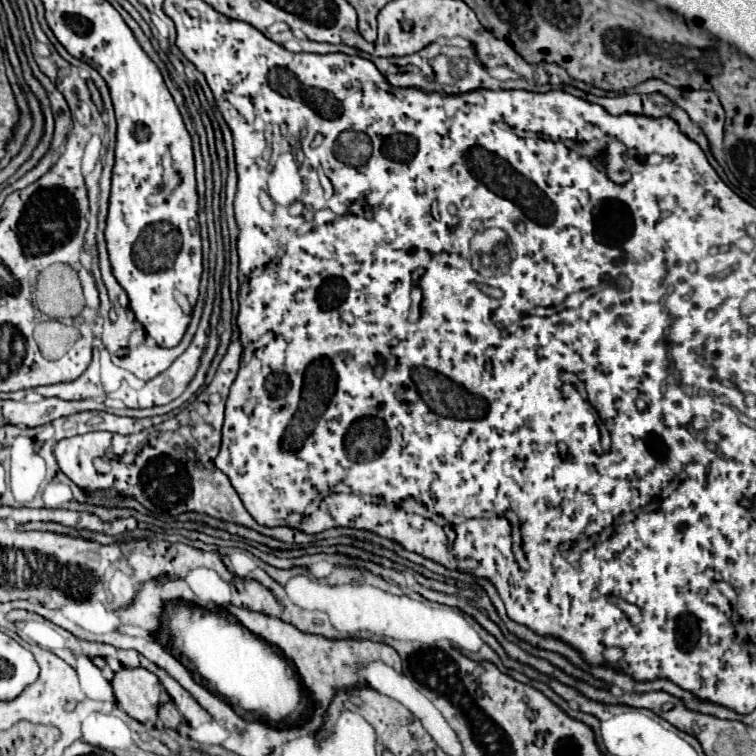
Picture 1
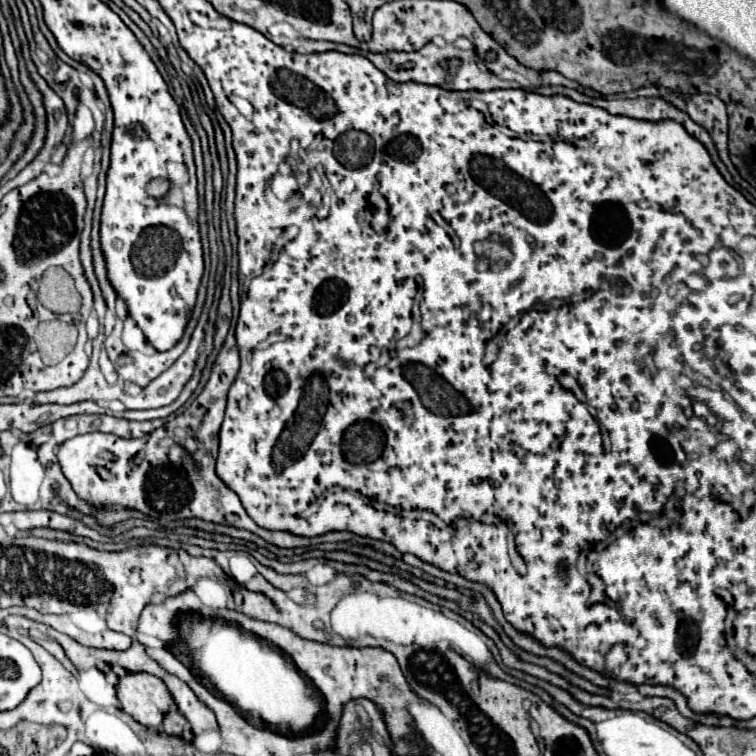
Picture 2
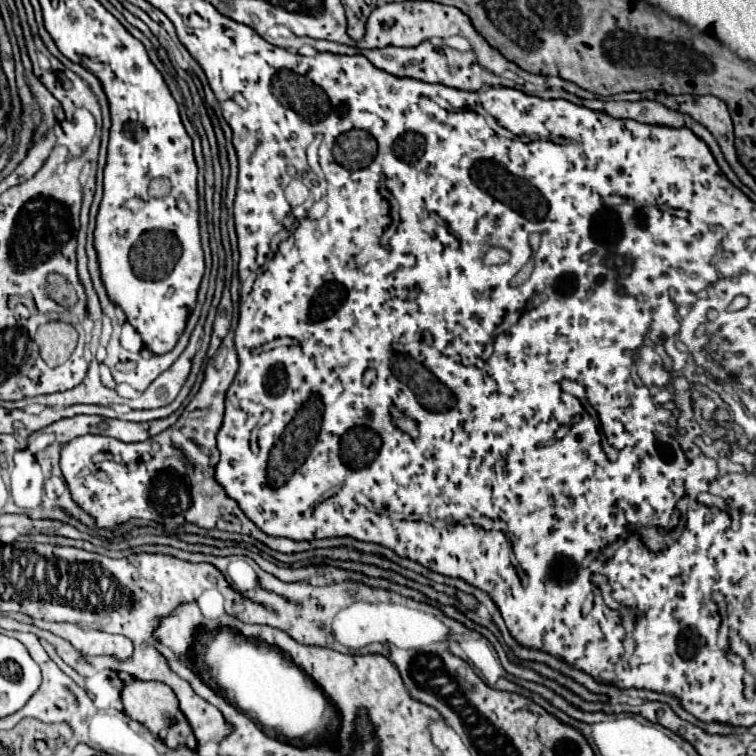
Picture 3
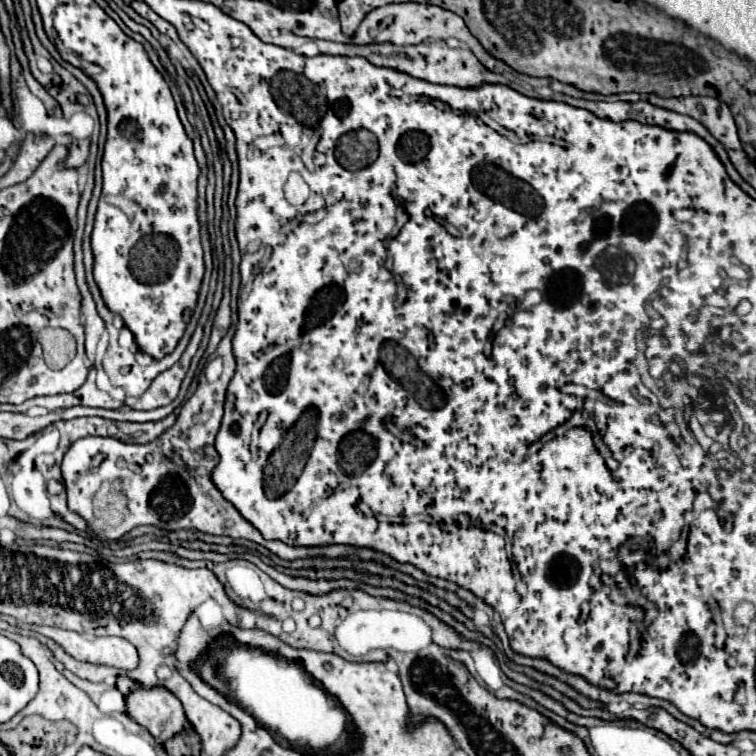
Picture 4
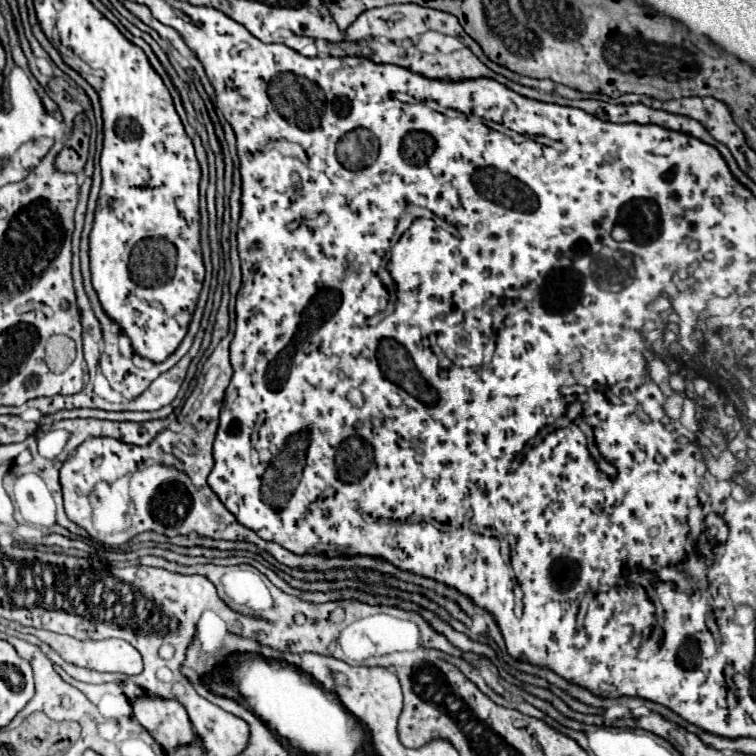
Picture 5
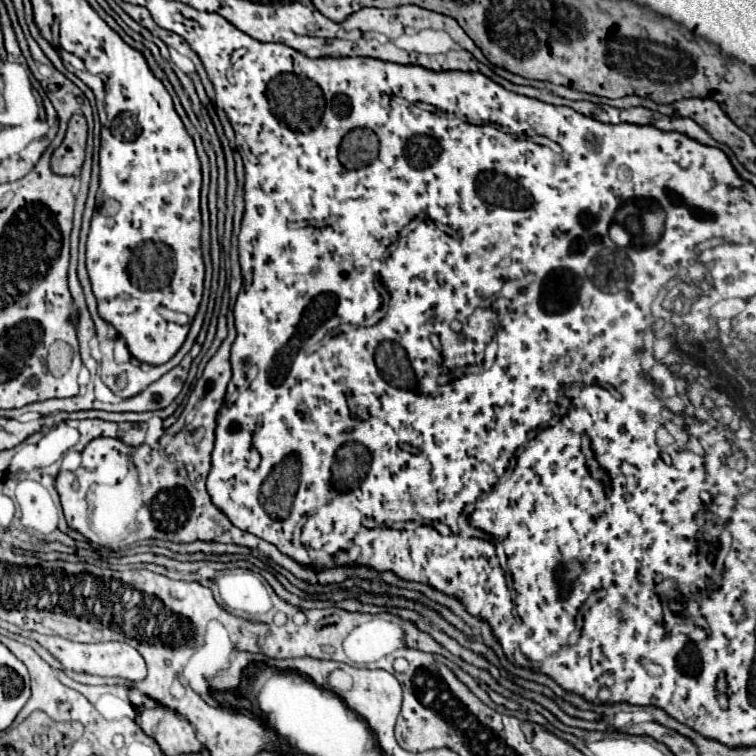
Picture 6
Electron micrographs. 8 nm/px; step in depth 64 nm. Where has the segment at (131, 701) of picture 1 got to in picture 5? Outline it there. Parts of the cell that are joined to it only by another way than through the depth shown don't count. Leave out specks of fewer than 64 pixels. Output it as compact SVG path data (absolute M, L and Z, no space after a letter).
M142 694L132 700L132 716L166 752L194 740L192 724L178 700Z

